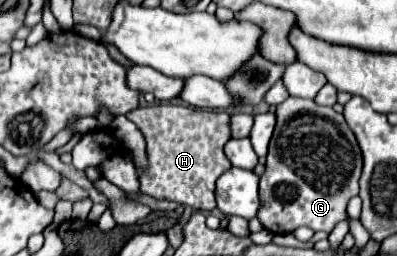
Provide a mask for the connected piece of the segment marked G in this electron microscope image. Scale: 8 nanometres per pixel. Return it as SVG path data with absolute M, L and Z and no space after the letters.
M289 96L277 106L277 126L269 142L267 170L259 182L259 220L273 234L287 234L299 226L331 232L347 212L347 202L359 192L361 148L343 114L313 100Z

